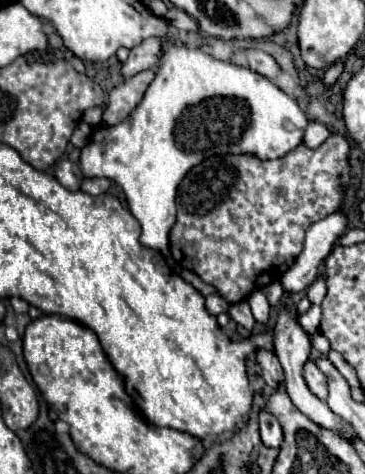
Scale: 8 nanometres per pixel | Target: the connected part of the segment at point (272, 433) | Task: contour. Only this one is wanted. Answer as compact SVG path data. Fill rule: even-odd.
M260 411L260 437L266 447L282 445L282 427L278 425L278 419L266 411Z

